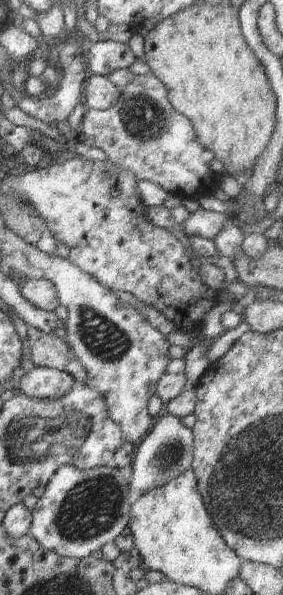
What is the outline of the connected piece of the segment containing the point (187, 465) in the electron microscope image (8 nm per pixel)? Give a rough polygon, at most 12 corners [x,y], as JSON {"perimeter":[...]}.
{"perimeter":[[169,412],[136,445],[130,489],[192,469],[191,428]]}

